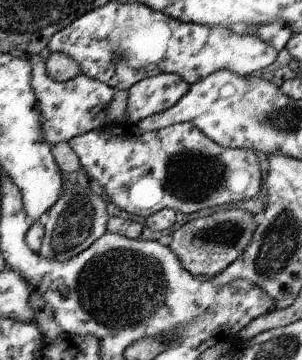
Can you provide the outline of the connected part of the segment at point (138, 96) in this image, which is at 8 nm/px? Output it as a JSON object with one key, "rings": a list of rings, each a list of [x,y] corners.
{"rings":[[[174,73],[146,77],[129,88],[127,113],[129,126],[149,116],[172,108],[188,91],[190,85]]]}

